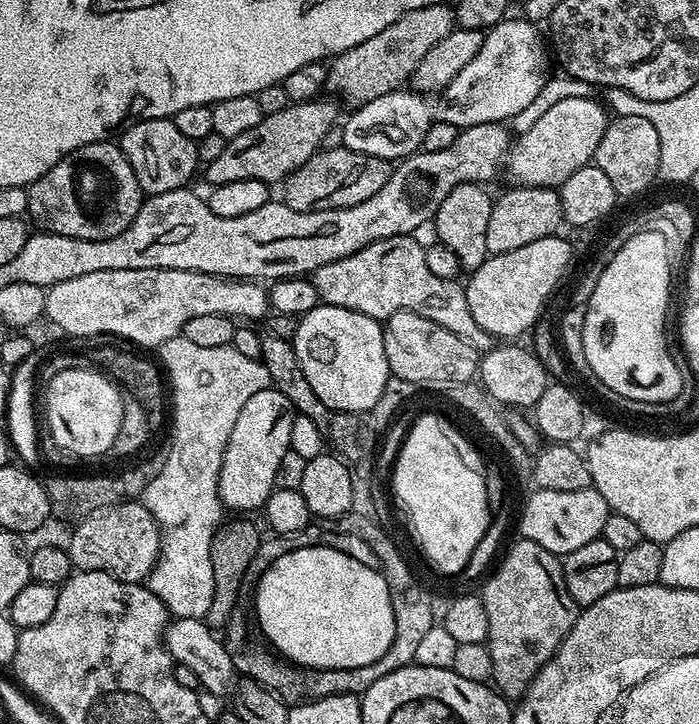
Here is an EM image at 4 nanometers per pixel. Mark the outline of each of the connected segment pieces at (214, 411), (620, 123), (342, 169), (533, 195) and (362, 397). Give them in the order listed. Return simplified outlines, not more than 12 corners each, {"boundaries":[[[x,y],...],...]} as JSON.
{"boundaries":[[[231,346],[158,349],[177,436],[142,497],[160,528],[146,586],[204,620],[218,478],[271,378]],[[609,119],[594,163],[617,197],[657,183],[654,122]],[[337,146],[283,181],[290,210],[358,206],[393,165]],[[512,186],[493,199],[491,255],[557,235],[556,188]],[[321,302],[291,343],[333,412],[370,410],[390,373],[381,321]]]}

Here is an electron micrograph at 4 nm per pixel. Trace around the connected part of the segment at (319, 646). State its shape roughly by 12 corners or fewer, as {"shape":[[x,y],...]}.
{"shape":[[282,554],[254,585],[263,639],[301,668],[370,666],[394,642],[384,573]]}

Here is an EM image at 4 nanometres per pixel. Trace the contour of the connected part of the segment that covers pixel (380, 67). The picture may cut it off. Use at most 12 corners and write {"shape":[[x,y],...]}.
{"shape":[[451,3],[410,10],[335,57],[327,91],[351,106],[411,81],[455,27]]}

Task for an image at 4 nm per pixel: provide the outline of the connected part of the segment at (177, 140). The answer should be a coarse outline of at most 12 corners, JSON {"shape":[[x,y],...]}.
{"shape":[[171,119],[137,120],[118,143],[148,196],[185,187],[196,141]]}

